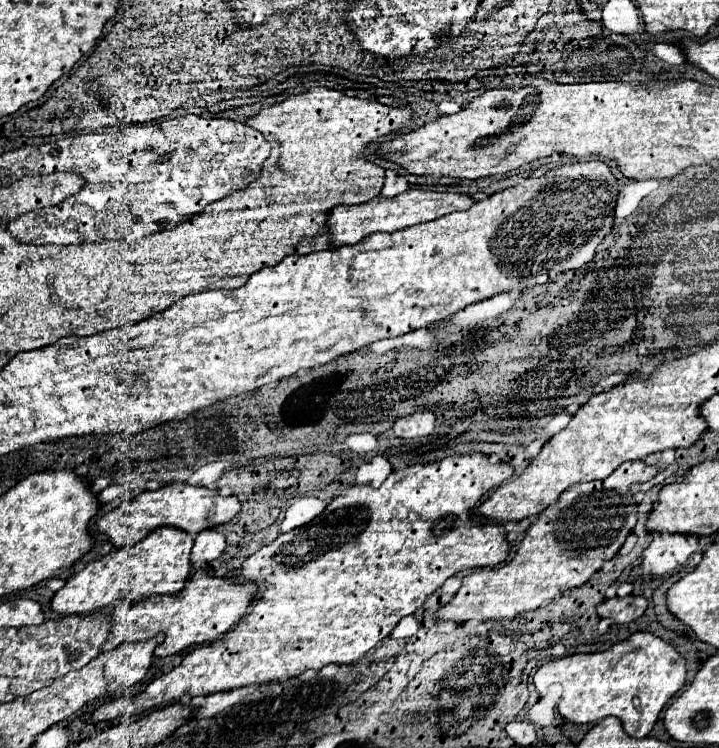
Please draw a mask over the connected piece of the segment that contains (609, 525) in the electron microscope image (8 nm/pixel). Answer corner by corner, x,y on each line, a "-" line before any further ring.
643,460
623,462
609,478
569,486
555,504
539,514
539,520
527,530
521,548
511,562
483,568
467,574
463,586
439,612
439,620
503,620
521,612
537,610
569,588
585,584
601,566
615,558
633,526
637,524
635,502
631,504
629,486
647,482
659,472

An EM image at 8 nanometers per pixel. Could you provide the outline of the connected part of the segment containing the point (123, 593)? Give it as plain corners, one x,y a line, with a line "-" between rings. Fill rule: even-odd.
167,526
157,528
147,538
143,538
141,542
137,542
129,548
113,550
107,556
103,556
95,562
89,562
81,572
73,574
67,580
67,584
53,596
51,608
57,614
67,614
67,616
69,614
89,614
89,612
95,612
95,610
101,610
101,608
113,604
115,600
127,598
129,594
133,598
147,598
153,594
177,594
179,590
183,590
183,586
189,578
189,572
191,572
191,562
189,562
191,546
193,546
193,538
187,532
183,532
179,528
167,528

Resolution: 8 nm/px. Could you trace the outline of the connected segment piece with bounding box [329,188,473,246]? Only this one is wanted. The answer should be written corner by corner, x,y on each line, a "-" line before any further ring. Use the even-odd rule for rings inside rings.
409,188
407,192
395,196
395,198
383,198
377,196
375,200
369,200
367,204
359,206
337,206
329,212
329,234
331,242
335,246
343,244
357,244
363,238
375,234
375,232
395,232
403,230
421,222
431,222
435,218
441,218
445,214
467,210
473,206
473,198
467,194
453,194
453,192
431,192
423,188

